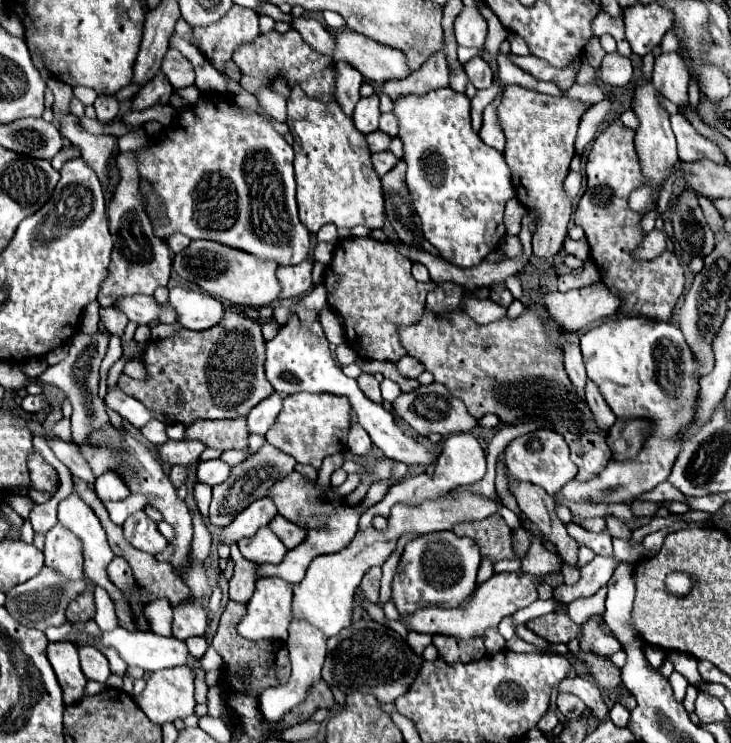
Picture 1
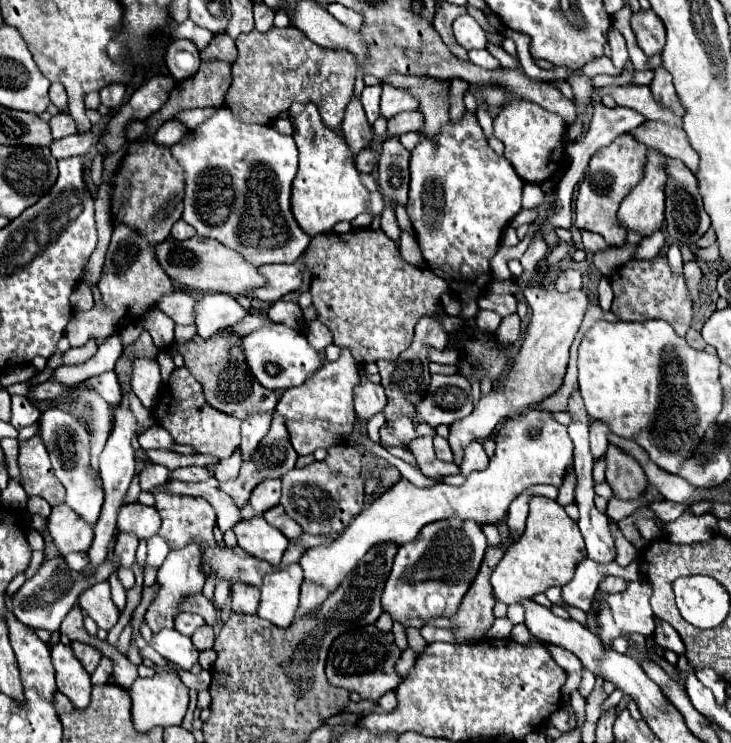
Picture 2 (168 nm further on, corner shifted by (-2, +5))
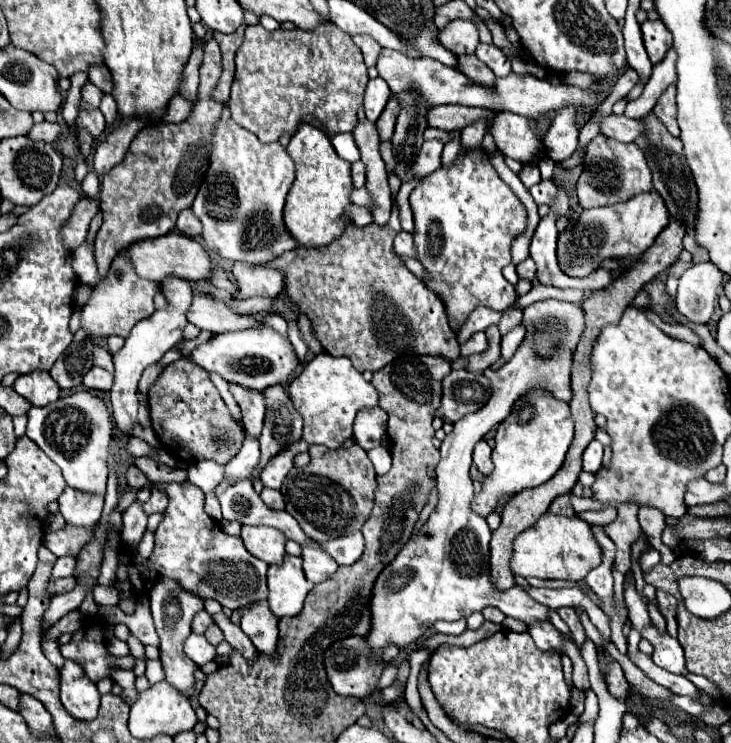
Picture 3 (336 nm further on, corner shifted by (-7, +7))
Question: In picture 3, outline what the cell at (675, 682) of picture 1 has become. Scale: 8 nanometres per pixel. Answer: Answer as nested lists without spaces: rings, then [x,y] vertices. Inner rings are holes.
[[[652,600],[649,601],[648,612],[652,624],[658,629],[658,631],[660,633],[666,633],[666,621],[658,611],[656,604]]]

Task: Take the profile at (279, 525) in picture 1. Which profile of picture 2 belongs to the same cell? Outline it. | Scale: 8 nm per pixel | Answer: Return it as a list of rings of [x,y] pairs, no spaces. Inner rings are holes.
[[[281,504],[269,508],[269,510],[263,514],[263,518],[265,518],[271,526],[279,528],[279,530],[289,538],[289,540],[295,538],[295,536],[299,536],[299,534],[303,532],[303,530],[295,524],[295,520],[291,520],[291,518],[285,514],[285,510],[283,510]]]

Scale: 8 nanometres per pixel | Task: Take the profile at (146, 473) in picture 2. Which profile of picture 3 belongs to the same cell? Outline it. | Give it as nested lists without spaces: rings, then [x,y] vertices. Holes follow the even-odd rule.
[[[130,466],[126,478],[128,478],[130,488],[134,488],[134,490],[140,490],[140,488],[144,488],[144,486],[150,484],[150,480],[144,476],[144,472],[140,468],[136,468],[136,466]]]

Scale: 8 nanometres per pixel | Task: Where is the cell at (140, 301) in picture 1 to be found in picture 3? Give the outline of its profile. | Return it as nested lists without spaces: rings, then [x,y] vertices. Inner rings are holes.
[[[204,294],[194,296],[186,318],[194,326],[198,326],[200,330],[208,330],[214,334],[232,332],[232,330],[246,330],[246,328],[254,328],[254,326],[262,324],[262,322],[254,320],[252,316],[234,314],[222,302],[216,302],[212,296],[204,296]]]

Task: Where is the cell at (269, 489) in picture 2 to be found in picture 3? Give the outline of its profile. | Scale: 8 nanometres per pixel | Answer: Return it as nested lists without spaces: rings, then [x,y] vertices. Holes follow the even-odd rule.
[[[302,440],[294,446],[290,446],[288,450],[280,452],[276,458],[272,458],[268,462],[268,466],[262,470],[260,474],[260,480],[264,484],[264,488],[274,488],[274,490],[280,490],[284,478],[288,476],[290,468],[292,468],[292,458],[298,454],[298,452],[308,451],[308,444],[304,444]]]

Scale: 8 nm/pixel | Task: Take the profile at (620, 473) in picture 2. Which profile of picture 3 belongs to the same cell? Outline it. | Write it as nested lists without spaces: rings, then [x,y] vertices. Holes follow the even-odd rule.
[[[628,502],[628,504],[620,504],[618,506],[618,518],[604,526],[604,530],[608,530],[608,536],[614,540],[618,552],[616,552],[616,562],[614,568],[620,568],[622,574],[626,574],[630,570],[630,546],[638,540],[642,528],[638,524],[638,504],[636,502]]]

